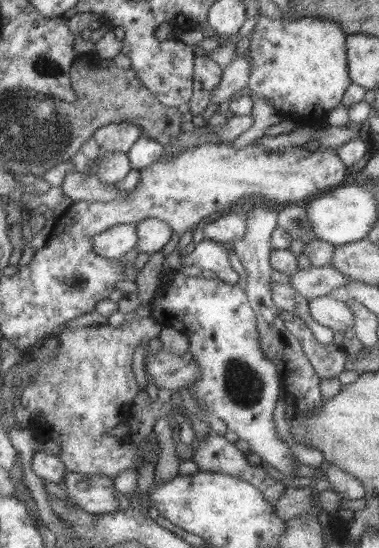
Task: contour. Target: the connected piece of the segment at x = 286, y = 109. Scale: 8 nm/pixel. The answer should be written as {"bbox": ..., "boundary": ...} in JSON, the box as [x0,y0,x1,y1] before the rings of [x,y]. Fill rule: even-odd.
{"bbox":[246,16,349,128],"boundary":[[[257,16],[257,22],[250,32],[249,46],[246,50],[251,72],[247,80],[247,90],[251,98],[263,98],[281,115],[294,116],[297,126],[318,128],[325,125],[326,116],[343,98],[349,84],[345,52],[346,34],[333,21],[317,17],[301,17],[299,19],[267,19]]]}

